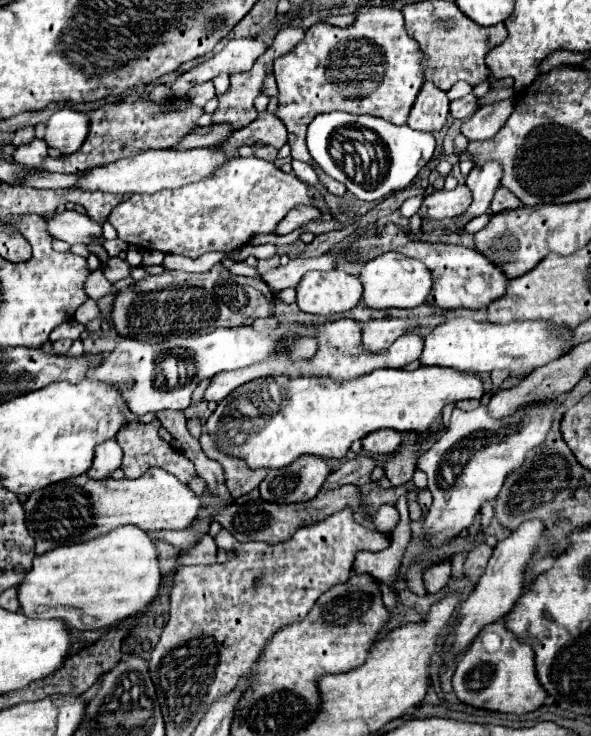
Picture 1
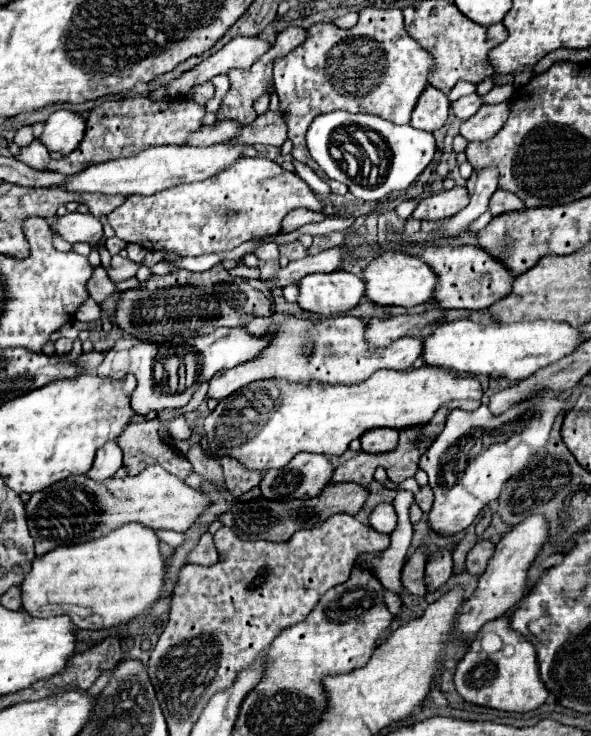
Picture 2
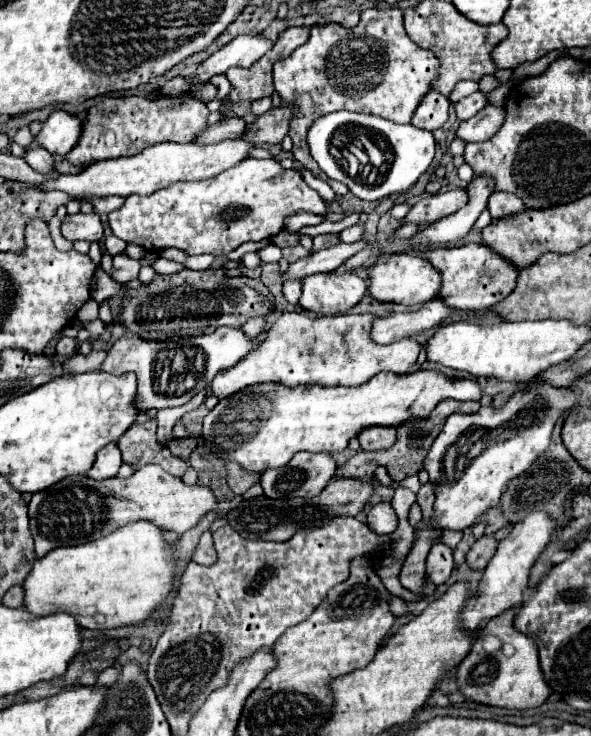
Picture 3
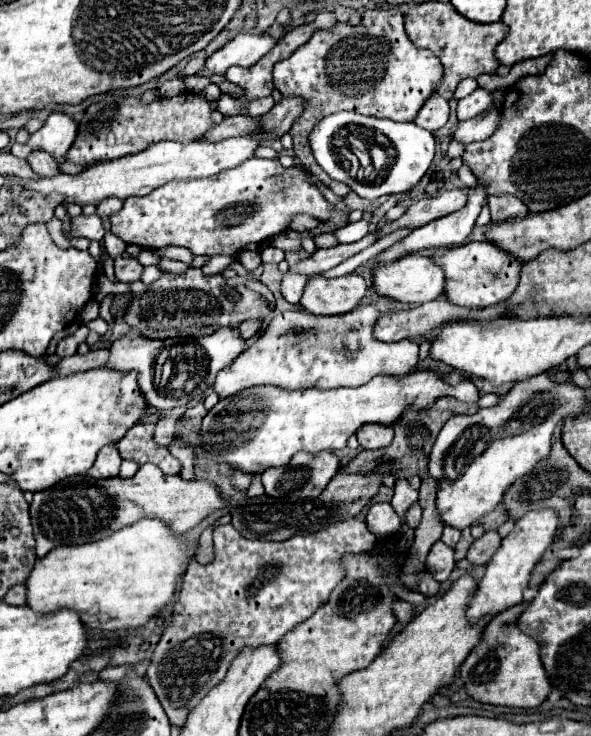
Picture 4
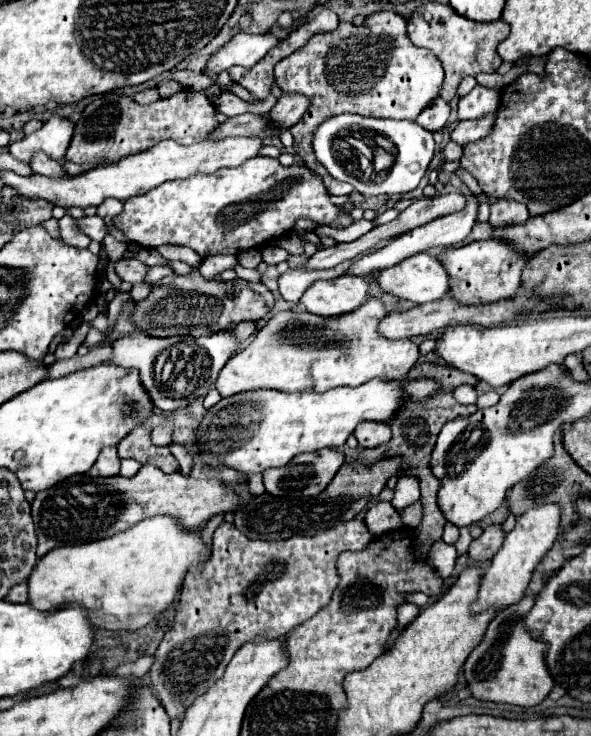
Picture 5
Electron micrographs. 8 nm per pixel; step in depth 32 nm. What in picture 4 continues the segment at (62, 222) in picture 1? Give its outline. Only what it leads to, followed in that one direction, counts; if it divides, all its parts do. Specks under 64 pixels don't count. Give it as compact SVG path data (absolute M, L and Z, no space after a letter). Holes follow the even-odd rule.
M98 214L92 216L74 216L70 218L70 238L88 238L88 240L102 240L104 238L104 226Z

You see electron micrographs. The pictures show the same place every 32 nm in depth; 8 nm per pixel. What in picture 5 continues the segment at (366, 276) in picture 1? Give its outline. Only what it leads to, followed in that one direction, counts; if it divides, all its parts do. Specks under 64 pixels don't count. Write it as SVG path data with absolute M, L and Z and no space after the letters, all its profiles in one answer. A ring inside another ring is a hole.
M414 254L404 262L378 270L376 278L382 292L414 304L434 302L448 294L448 274L434 254Z

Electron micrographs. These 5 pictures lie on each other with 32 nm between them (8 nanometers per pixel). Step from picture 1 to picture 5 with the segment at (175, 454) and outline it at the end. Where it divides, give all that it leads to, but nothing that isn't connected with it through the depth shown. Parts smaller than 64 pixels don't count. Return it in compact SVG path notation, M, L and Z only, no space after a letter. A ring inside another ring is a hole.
M140 424L136 426L120 444L118 444L118 456L120 458L132 458L138 460L140 464L154 464L160 466L162 472L178 472L178 462L170 454L170 450L164 446L154 446L150 440L152 426L150 424Z

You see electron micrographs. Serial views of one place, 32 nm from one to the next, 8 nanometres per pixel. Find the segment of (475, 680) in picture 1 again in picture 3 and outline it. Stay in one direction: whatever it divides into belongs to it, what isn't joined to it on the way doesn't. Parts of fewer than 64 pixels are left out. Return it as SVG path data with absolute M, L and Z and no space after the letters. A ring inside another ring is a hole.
M516 608L492 618L488 624L484 624L478 630L472 650L458 664L456 682L458 682L460 692L466 696L466 700L486 704L486 706L496 706L496 708L508 708L508 710L530 710L530 708L542 706L546 702L546 698L550 696L550 688L544 682L542 672L540 672L538 648L528 636L514 630L514 626L512 626L514 614L516 614ZM486 634L494 634L500 638L502 648L498 652L488 654L482 648L482 638Z

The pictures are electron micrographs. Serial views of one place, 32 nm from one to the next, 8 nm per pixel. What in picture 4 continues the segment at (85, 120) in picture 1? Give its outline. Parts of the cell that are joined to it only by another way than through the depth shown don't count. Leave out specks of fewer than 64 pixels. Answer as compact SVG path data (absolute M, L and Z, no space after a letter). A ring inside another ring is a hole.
M52 112L44 122L44 126L30 136L28 144L14 142L10 152L18 158L28 158L28 152L32 152L32 148L40 148L52 156L64 156L74 144L76 132L78 132L78 122L74 118L70 118L64 112Z

